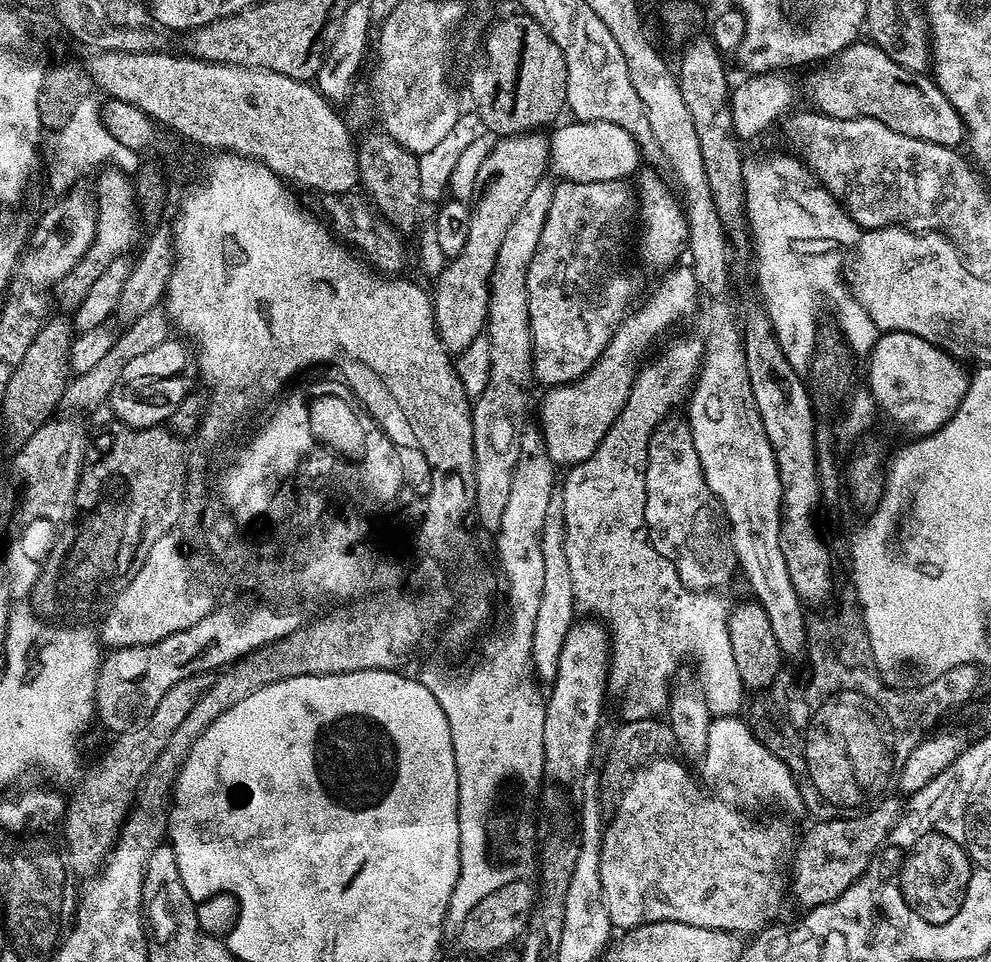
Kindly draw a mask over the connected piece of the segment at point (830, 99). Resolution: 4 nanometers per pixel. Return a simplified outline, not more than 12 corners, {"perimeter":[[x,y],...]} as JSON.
{"perimeter":[[855,42],[804,80],[811,107],[960,146],[931,75]]}

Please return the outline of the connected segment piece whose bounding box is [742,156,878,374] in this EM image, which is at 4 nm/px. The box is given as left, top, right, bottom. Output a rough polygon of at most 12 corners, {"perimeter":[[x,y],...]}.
{"perimeter":[[792,156],[743,163],[756,284],[809,371],[832,303],[853,353],[878,339],[836,257],[860,225]]}

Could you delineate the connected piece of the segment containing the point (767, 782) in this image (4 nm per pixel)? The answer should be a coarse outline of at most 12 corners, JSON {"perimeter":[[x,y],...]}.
{"perimeter":[[737,715],[715,717],[701,781],[743,809],[801,800],[795,776]]}

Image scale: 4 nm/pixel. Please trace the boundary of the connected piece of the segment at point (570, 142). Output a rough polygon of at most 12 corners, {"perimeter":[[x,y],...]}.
{"perimeter":[[612,122],[549,135],[549,169],[580,182],[629,179],[642,153]]}

